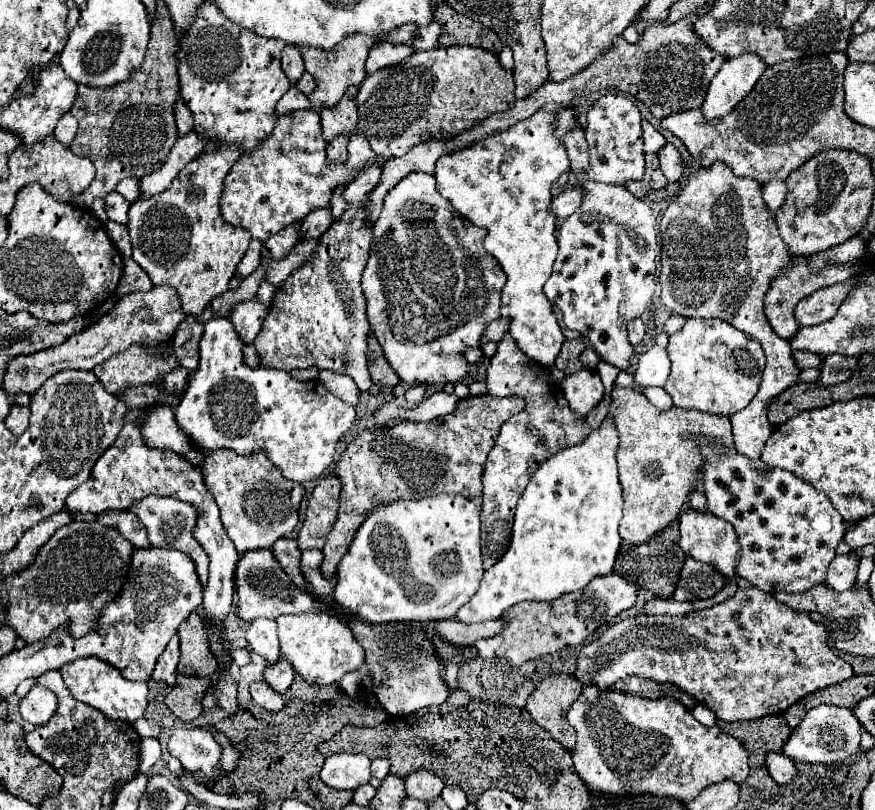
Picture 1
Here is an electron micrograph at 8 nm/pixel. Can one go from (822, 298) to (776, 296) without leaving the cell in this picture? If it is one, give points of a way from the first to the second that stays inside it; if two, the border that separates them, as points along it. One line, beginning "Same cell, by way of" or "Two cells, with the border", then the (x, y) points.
Two cells, with the border (800, 328), (797, 320), (794, 318), (794, 308), (801, 299), (808, 297), (817, 289), (842, 283), (853, 277)

